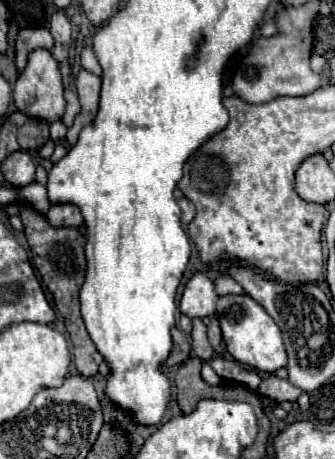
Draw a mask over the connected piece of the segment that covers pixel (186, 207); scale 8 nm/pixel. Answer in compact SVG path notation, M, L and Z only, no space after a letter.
M181 198L179 200L179 206L181 206L181 212L183 212L181 214L181 222L187 226L195 218L195 206L187 198Z

